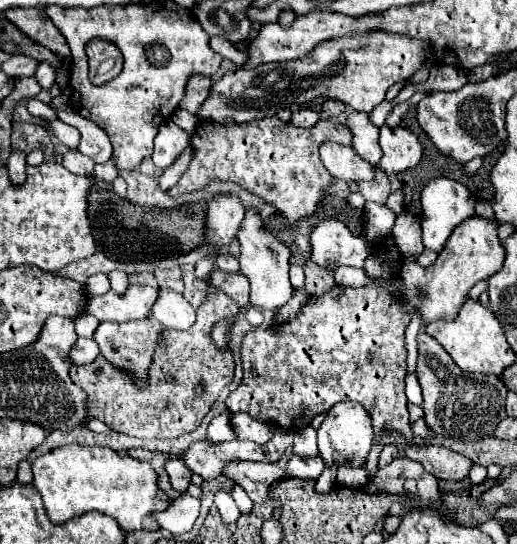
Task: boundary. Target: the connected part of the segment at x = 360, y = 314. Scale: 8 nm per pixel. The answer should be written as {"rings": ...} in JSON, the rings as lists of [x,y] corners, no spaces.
{"rings":[[[374,284],[364,288],[334,286],[322,296],[312,296],[300,308],[294,320],[270,328],[254,328],[244,336],[244,378],[240,386],[226,398],[226,406],[234,414],[246,412],[260,422],[272,422],[284,430],[300,430],[308,426],[316,414],[328,412],[334,404],[342,400],[354,400],[372,414],[372,426],[376,434],[382,430],[398,430],[406,438],[414,438],[410,430],[404,394],[404,330],[408,322],[410,316],[404,312],[402,300],[398,300],[386,290],[380,290]]]}

